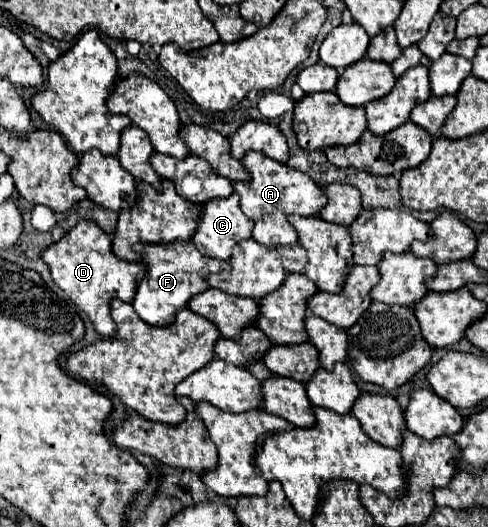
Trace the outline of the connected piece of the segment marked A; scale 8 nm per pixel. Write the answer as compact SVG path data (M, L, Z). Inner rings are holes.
M247 152L241 162L249 170L251 182L233 182L233 190L241 196L241 210L255 222L253 240L259 240L261 244L267 244L267 246L295 244L297 234L295 234L295 228L287 222L287 216L317 214L327 202L327 198L321 194L321 188L305 172L289 168L287 164L275 162L259 152Z

